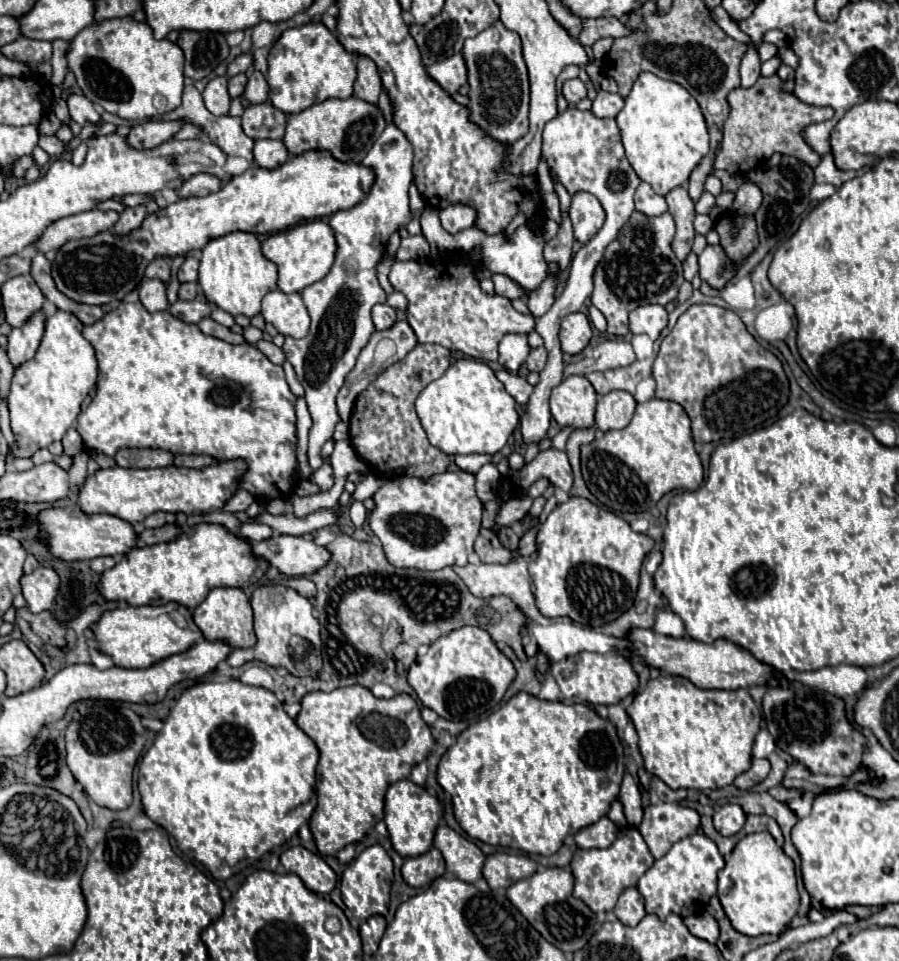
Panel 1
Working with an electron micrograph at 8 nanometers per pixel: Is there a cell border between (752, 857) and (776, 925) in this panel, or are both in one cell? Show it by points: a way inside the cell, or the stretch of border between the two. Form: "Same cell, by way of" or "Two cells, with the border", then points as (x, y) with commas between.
Same cell, by way of (776, 883)

